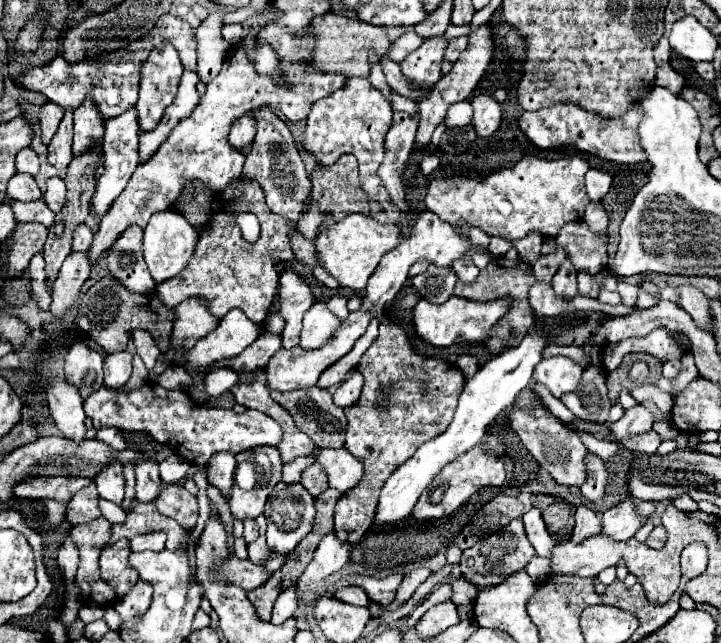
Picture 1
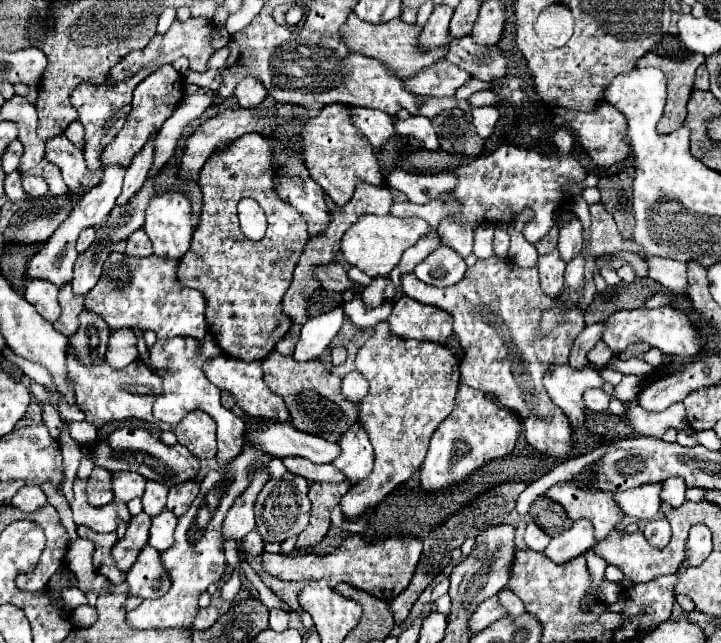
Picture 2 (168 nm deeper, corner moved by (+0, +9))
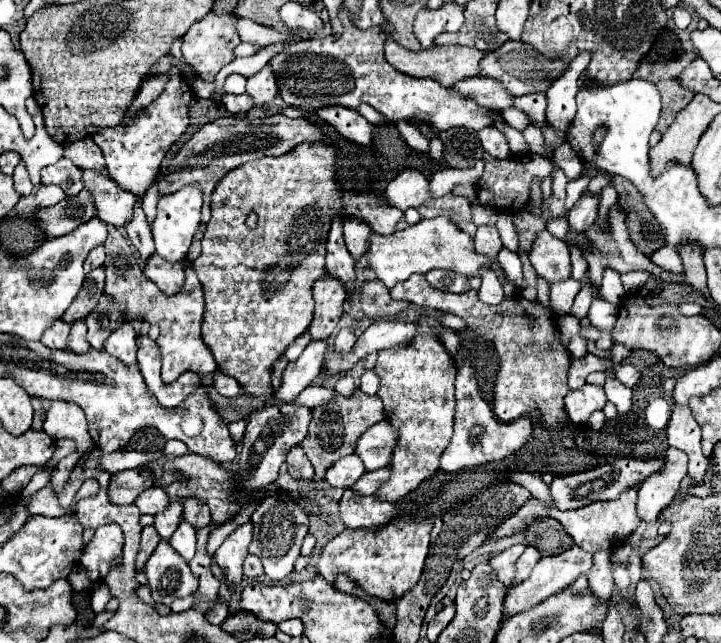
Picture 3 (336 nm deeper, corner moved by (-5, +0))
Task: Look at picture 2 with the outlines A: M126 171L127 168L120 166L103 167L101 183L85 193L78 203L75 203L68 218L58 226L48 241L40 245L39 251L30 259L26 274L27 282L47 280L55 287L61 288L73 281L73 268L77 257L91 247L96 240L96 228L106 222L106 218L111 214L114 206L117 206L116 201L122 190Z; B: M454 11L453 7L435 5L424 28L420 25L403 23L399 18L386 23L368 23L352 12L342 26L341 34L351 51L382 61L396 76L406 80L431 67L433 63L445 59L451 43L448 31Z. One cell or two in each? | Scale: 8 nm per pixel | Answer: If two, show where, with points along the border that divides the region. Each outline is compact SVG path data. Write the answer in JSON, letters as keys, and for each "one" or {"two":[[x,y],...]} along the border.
{"A":{"two":[[95,228],[88,226],[77,236],[75,249],[79,253]]},"B":{"two":[[423,28],[418,38],[418,43],[422,47],[429,48],[448,44]]}}

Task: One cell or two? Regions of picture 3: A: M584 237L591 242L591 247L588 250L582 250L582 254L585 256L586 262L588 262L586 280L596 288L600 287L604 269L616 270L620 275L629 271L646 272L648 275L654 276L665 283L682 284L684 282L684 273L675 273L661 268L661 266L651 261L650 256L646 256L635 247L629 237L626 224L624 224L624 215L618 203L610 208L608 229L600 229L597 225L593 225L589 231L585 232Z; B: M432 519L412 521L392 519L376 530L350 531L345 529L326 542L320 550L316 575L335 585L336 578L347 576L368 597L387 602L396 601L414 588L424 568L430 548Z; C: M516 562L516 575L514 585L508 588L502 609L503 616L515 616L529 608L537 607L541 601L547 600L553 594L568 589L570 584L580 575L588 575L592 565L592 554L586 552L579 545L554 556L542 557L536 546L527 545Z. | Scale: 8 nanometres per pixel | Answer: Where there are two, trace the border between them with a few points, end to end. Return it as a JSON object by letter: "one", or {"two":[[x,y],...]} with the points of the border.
{"A":"one","B":"one","C":{"two":[[541,556],[528,576],[514,585]]}}

